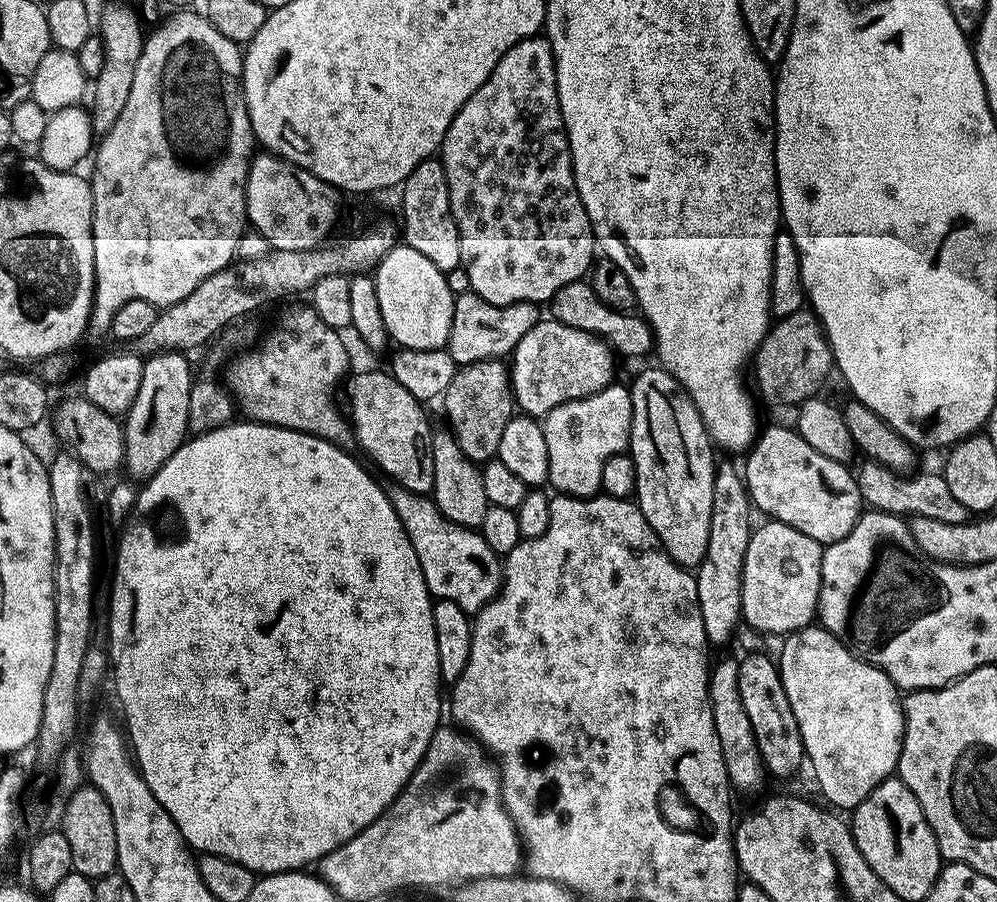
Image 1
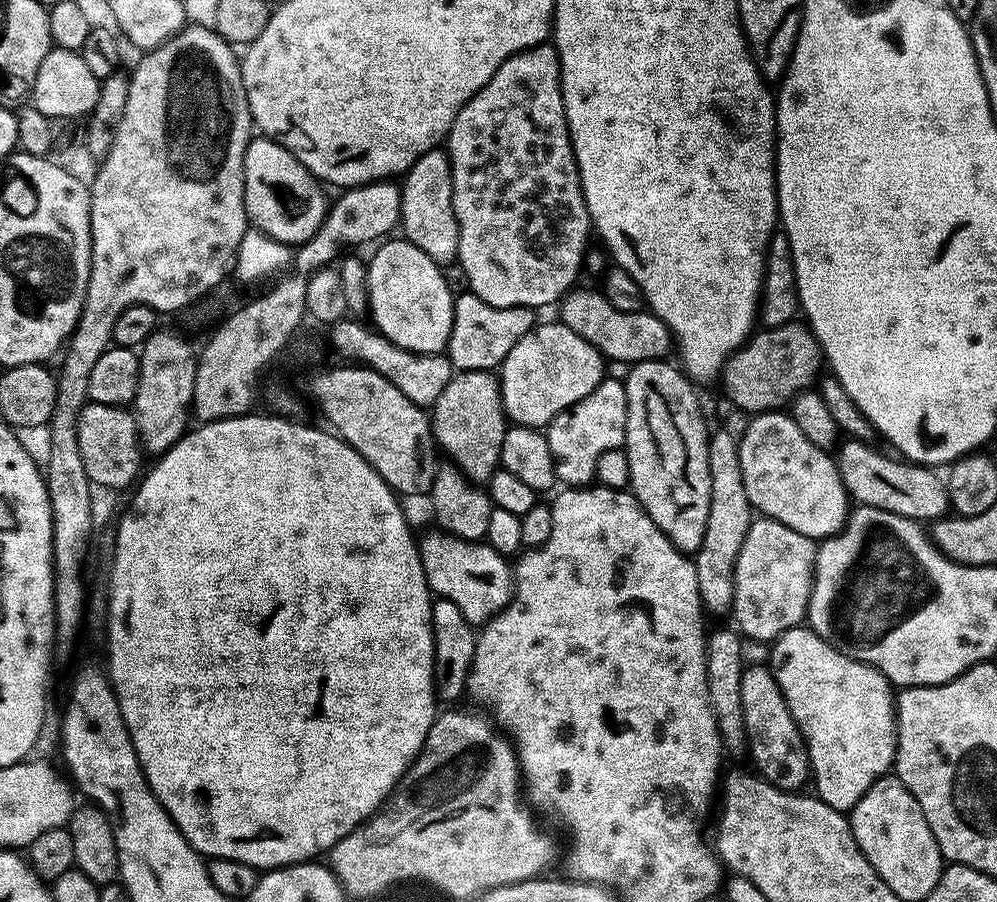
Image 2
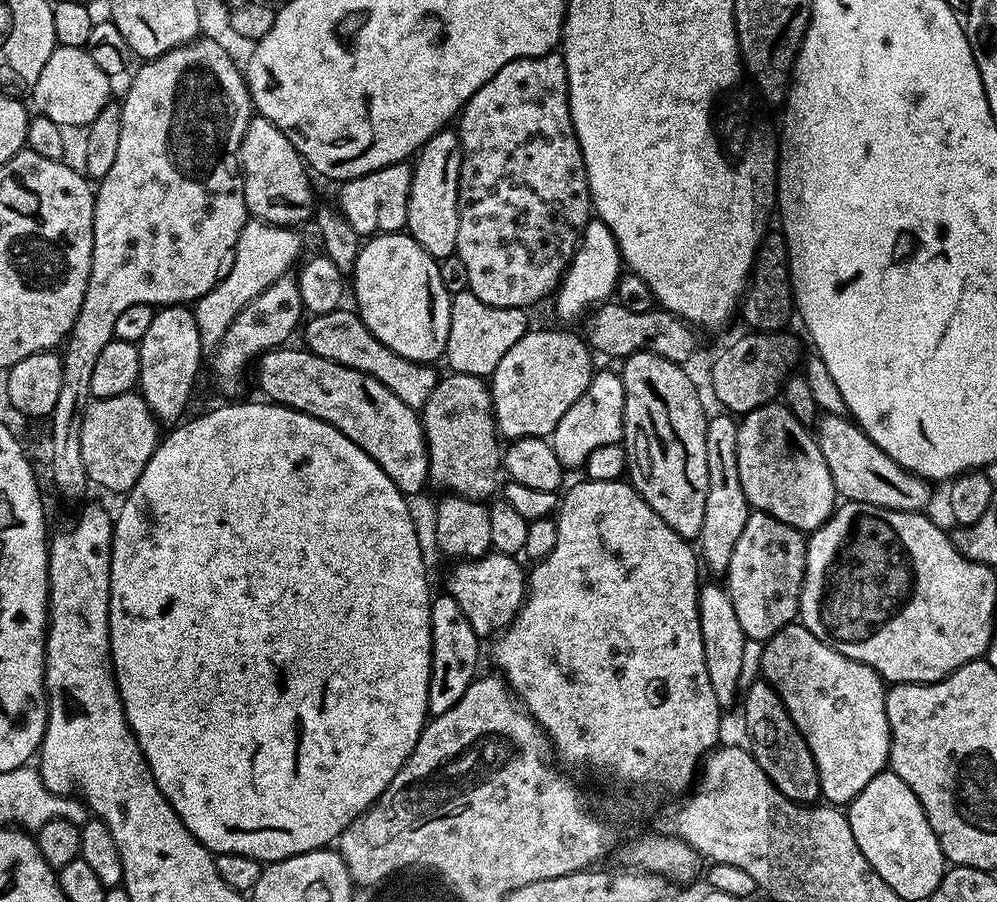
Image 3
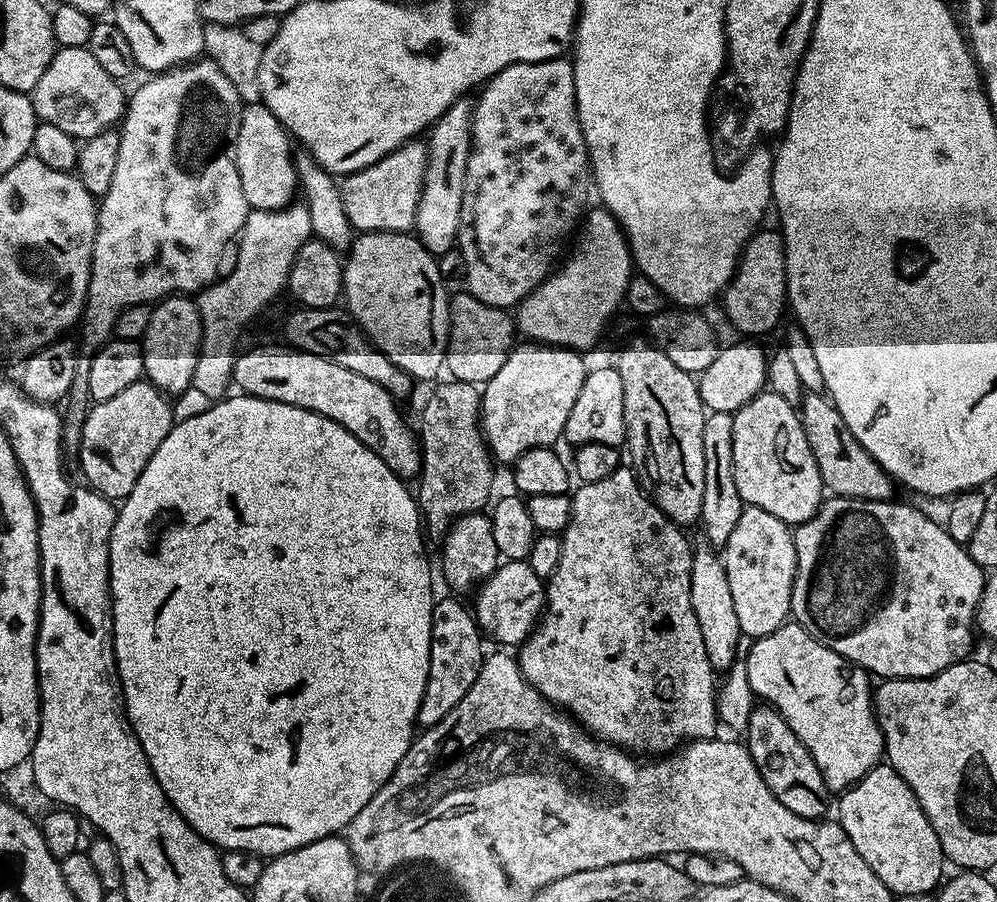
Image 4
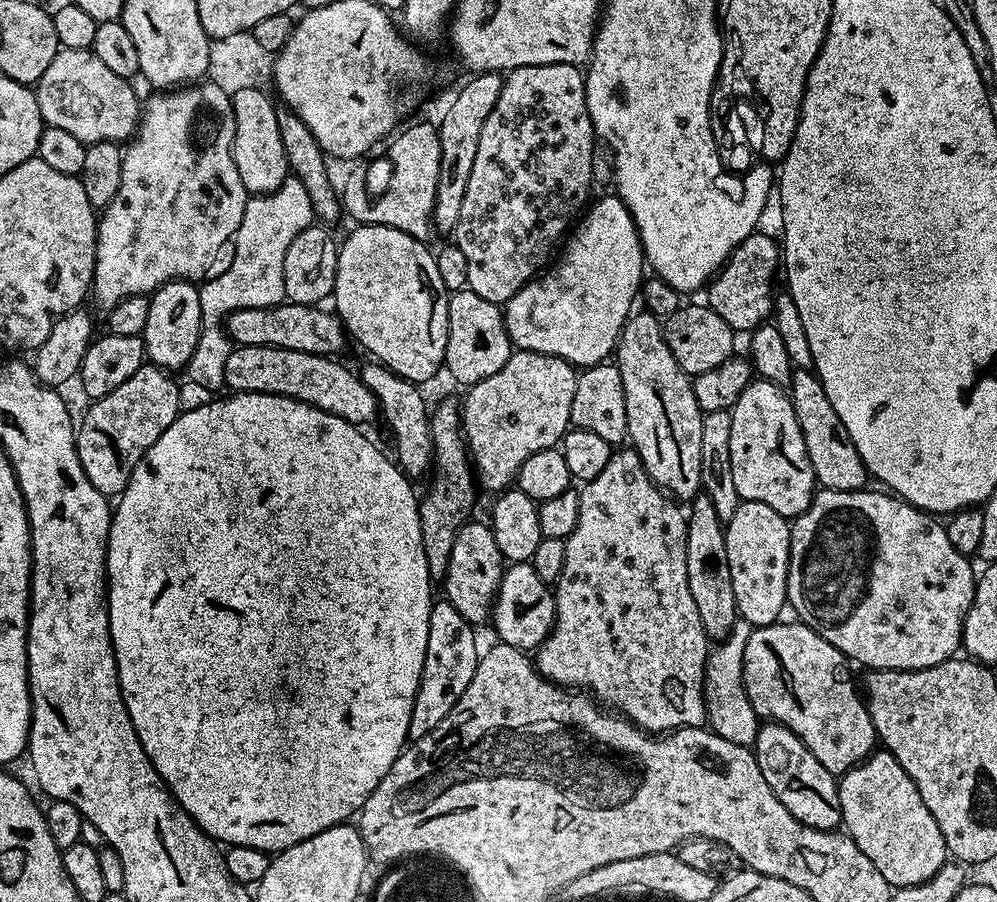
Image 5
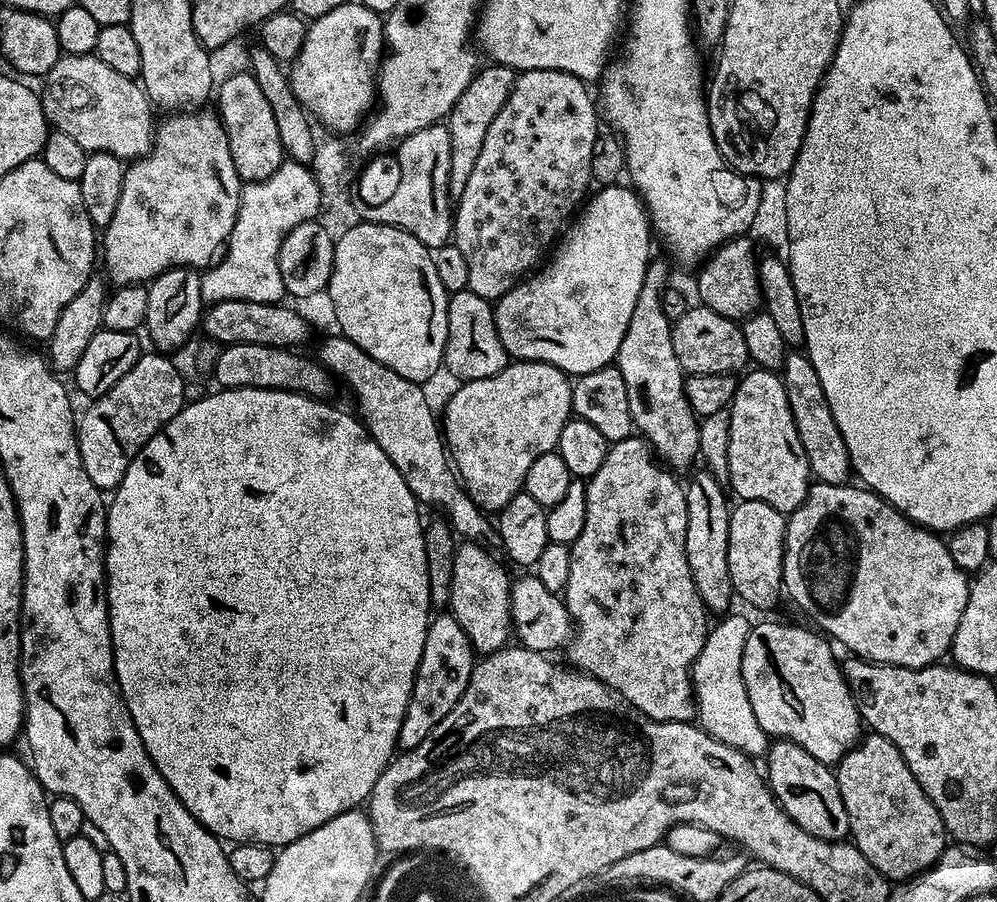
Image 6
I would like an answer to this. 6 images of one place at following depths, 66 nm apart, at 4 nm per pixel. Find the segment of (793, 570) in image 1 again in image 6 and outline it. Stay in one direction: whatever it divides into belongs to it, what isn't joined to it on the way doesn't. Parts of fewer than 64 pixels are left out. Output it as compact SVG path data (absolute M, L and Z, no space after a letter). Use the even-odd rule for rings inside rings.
M740 500L729 511L730 538L730 582L733 593L756 608L768 608L782 596L784 583L784 526L785 513L766 506L766 502Z

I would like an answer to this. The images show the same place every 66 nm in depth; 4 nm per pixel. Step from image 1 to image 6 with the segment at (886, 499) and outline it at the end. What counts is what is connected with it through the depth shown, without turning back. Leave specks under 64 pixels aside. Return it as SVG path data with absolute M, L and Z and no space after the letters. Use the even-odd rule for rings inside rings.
M792 350L785 355L782 379L798 439L802 441L802 450L806 450L809 473L821 484L845 483L850 476L846 442L834 422L830 402L826 402L826 390L822 390L818 370L814 370L814 362L810 362L807 351Z

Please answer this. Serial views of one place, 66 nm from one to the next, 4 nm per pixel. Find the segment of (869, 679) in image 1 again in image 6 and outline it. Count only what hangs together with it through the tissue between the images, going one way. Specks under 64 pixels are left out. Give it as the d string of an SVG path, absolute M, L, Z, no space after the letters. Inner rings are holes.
M753 623L748 629L746 646L742 650L742 678L746 682L746 694L750 698L750 706L754 709L754 718L758 718L758 726L762 726L762 730L767 736L794 742L798 746L802 746L802 750L806 750L806 754L814 754L814 758L818 758L818 762L835 766L861 739L862 731L860 732L860 728L862 729L862 721L860 712L856 708L856 703L852 697L852 692L844 681L841 661L839 659L836 661L836 656L832 653L833 645L819 631L813 630L811 627L808 628L799 628L796 624Z

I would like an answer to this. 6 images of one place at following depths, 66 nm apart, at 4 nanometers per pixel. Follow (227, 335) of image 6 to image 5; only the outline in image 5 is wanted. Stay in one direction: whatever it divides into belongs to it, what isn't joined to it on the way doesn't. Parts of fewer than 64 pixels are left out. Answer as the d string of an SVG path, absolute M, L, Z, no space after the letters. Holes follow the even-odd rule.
M285 302L272 308L234 310L226 321L226 331L233 345L270 346L302 350L302 354L335 357L344 348L344 324L335 311L324 312L319 306Z

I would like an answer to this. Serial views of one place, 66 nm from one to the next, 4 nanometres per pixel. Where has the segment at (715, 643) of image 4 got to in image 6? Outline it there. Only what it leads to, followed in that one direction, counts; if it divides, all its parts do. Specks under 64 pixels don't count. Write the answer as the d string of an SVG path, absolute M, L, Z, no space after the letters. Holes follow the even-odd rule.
M706 470L686 484L684 497L688 507L686 518L686 562L690 562L690 574L694 578L696 593L702 598L705 609L709 613L724 614L734 601L732 583L730 582L730 558L728 557L728 539L730 538L730 522L728 513L730 503L724 497L725 487L720 485Z

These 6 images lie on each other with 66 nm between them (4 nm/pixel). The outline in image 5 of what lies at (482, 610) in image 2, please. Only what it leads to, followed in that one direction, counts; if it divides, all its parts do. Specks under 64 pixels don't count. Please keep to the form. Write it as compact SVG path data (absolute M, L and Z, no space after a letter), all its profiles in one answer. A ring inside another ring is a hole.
M512 562L504 569L504 577L500 579L500 588L492 601L490 625L496 631L495 639L506 646L514 646L519 652L531 653L539 649L544 639L552 632L556 624L556 598L553 589L538 578L531 562Z

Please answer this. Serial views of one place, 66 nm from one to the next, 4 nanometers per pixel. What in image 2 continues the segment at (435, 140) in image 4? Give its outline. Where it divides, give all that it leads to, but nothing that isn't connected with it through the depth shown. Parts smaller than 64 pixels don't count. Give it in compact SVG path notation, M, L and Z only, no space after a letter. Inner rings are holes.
M443 147L431 148L403 173L400 184L400 222L403 239L408 240L435 264L451 264L457 259L458 222L452 201L452 163Z

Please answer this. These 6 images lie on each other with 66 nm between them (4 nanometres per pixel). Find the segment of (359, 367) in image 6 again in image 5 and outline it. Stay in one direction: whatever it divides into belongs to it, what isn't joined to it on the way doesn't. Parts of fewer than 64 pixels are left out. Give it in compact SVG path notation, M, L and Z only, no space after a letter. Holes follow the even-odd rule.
M368 362L364 369L359 369L358 375L360 381L374 394L382 420L384 416L384 424L392 435L393 446L396 447L394 459L400 465L400 471L413 482L419 481L419 476L427 477L432 468L432 435L430 408L429 405L424 405L421 389L379 362Z

